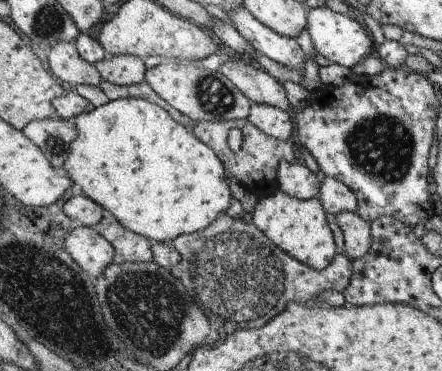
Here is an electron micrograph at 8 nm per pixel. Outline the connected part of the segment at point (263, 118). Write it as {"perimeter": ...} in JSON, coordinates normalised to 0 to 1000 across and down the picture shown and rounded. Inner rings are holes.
{"perimeter":[[[568,278],[559,321],[597,361],[640,380],[654,380],[665,350],[656,305],[615,283]]]}

